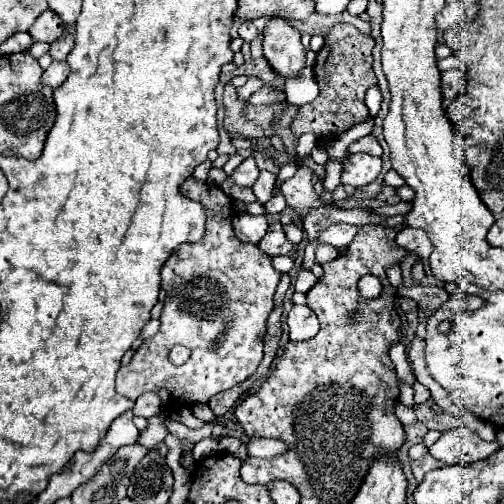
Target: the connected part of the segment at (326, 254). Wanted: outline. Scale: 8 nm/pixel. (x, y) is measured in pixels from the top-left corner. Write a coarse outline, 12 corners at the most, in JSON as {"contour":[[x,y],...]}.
{"contour":[[328,244],[316,248],[316,264],[326,264],[338,256],[338,250]]}

